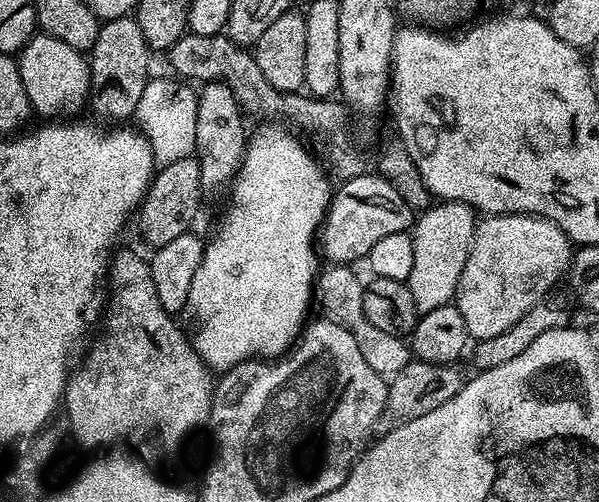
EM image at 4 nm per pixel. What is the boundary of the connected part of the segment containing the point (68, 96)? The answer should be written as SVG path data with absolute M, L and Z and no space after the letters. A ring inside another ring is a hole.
M37 34L18 53L22 86L30 98L33 113L40 118L72 118L80 107L87 105L92 91L91 66L85 53L66 46L53 36Z

